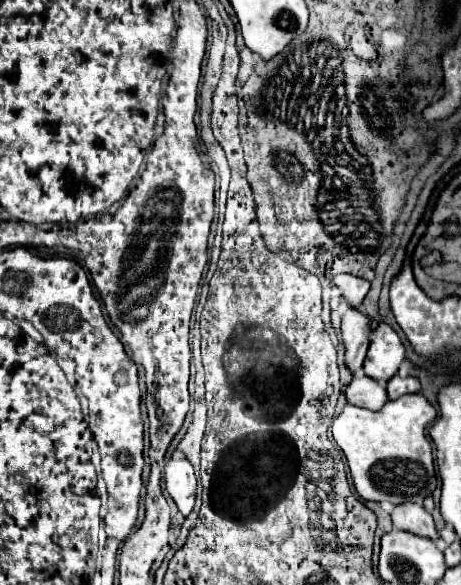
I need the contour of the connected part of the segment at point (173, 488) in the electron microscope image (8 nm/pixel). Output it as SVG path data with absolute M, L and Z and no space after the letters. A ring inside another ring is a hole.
M171 458L165 466L165 488L169 496L175 500L179 512L187 518L195 506L195 494L197 494L197 480L193 466L187 458L177 460Z

